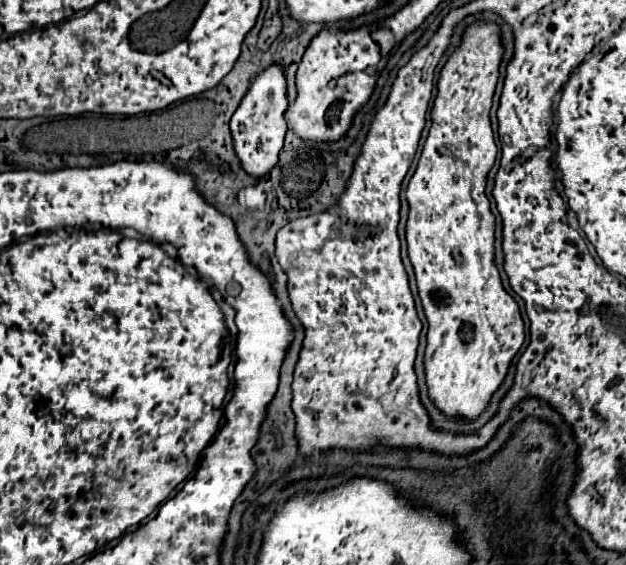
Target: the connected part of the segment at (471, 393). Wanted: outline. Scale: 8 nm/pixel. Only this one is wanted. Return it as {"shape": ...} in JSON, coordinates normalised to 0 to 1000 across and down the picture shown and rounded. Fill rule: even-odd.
{"shape":[[[759,41],[746,51],[736,83],[717,101],[704,126],[685,242],[679,250],[666,303],[650,331],[650,356],[657,366],[650,391],[653,458],[663,476],[669,526],[685,572],[679,618],[685,703],[714,735],[740,735],[749,742],[759,742],[775,724],[784,696],[807,671],[816,635],[839,604],[829,540],[804,512],[800,487],[791,469],[791,384],[775,345],[778,310],[794,278],[781,193],[797,136],[800,97],[804,87],[797,76],[797,51],[788,41]],[[743,572],[756,579],[752,604],[736,604],[733,596],[733,582]]]}

